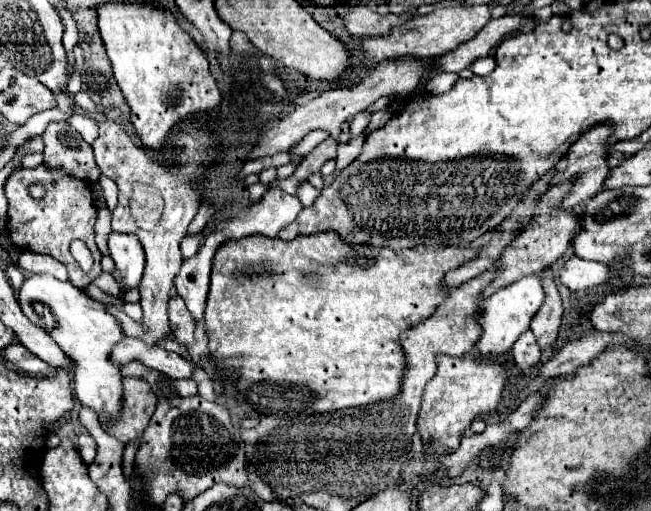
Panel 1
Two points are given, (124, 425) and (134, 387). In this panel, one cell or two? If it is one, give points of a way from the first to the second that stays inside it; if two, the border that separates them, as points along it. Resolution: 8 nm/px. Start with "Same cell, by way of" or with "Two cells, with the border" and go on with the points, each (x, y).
Same cell, by way of (136, 422), (137, 396)

